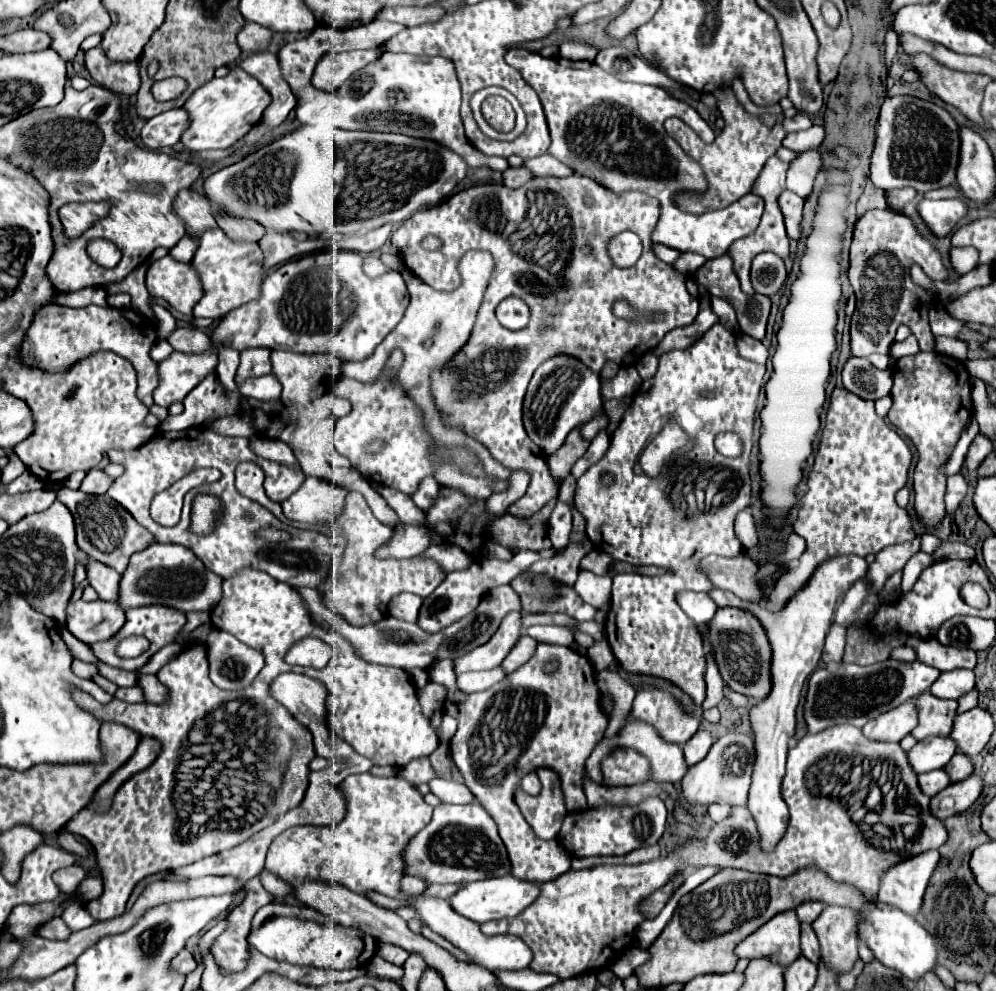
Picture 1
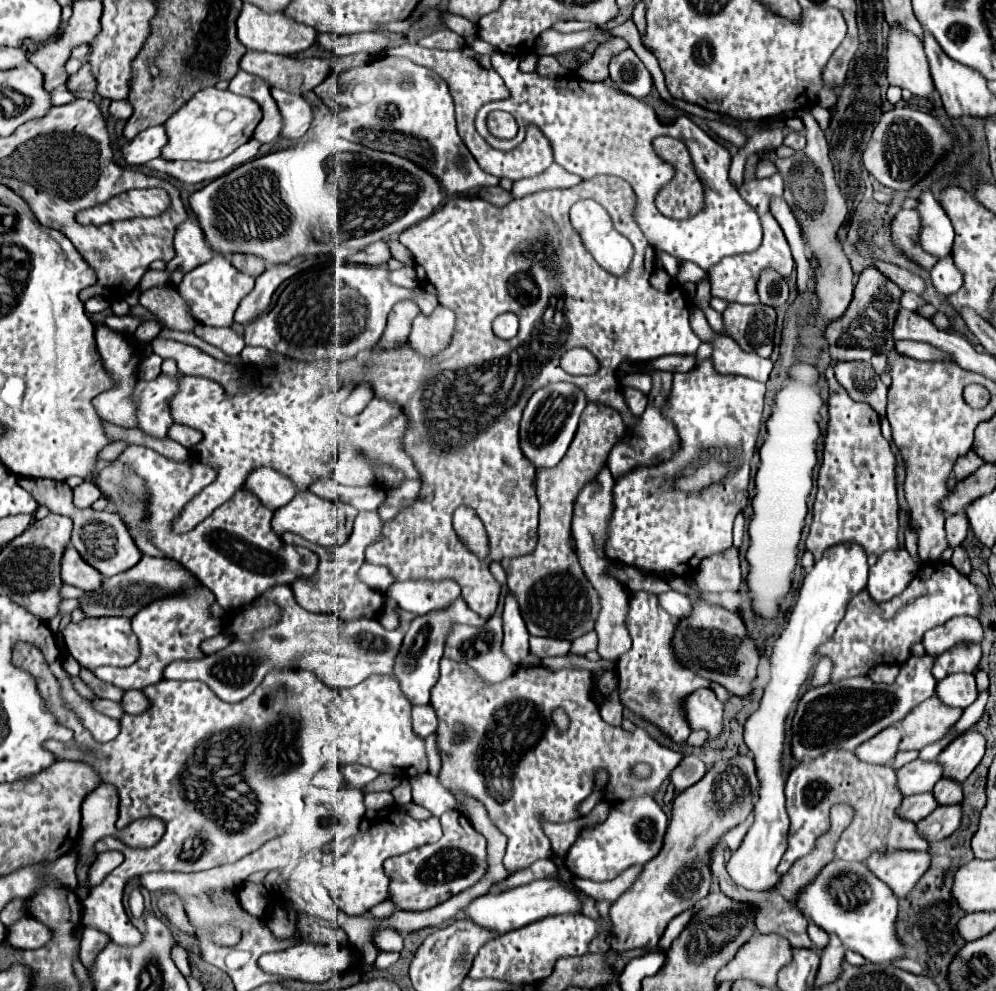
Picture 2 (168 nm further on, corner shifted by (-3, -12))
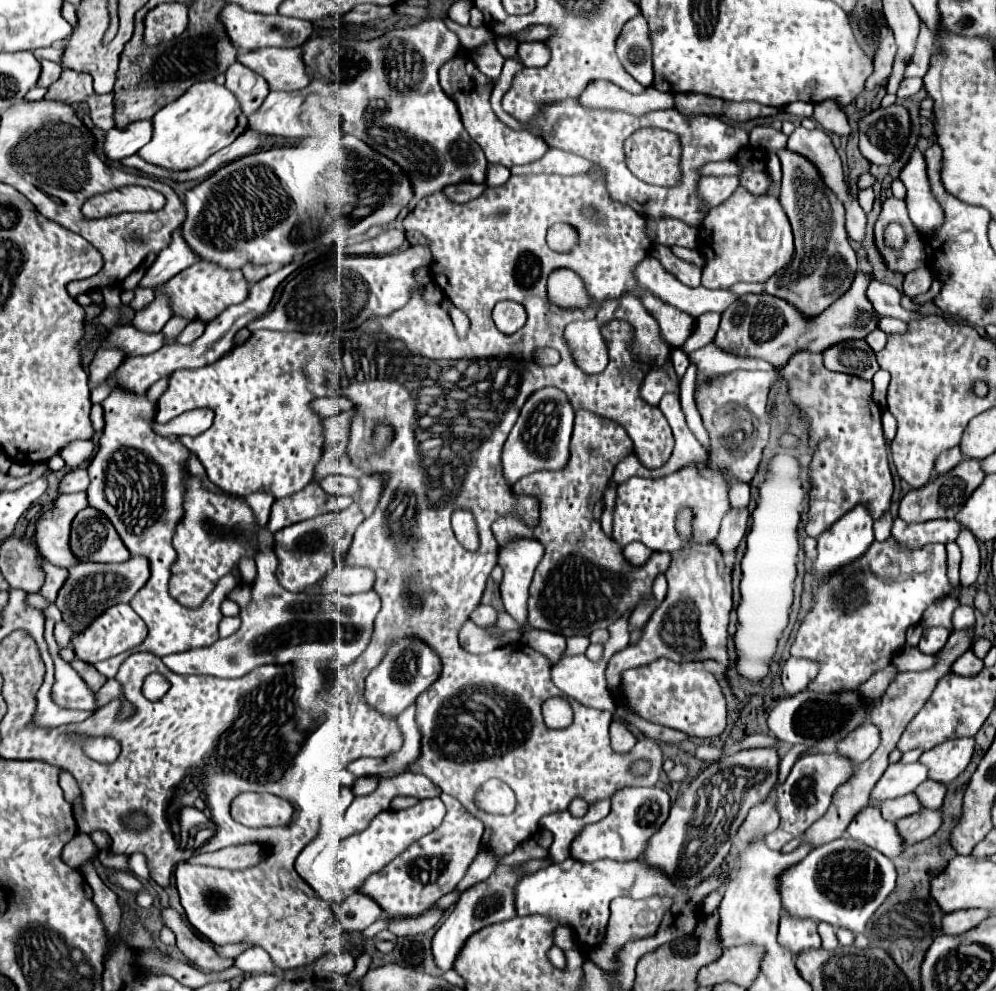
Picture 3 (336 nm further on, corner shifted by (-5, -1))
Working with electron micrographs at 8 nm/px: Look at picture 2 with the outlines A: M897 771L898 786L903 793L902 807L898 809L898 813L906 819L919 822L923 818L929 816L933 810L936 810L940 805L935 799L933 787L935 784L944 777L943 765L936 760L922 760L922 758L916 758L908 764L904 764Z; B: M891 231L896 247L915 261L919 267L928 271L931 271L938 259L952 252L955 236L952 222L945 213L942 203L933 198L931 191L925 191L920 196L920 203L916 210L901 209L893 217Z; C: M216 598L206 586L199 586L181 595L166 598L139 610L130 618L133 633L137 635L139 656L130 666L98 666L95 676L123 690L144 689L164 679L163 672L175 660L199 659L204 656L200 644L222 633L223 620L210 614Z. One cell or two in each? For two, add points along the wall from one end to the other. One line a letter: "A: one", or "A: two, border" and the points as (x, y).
A: two, border (931, 791), (912, 793), (903, 797)
B: two, border (915, 210), (921, 216), (921, 229), (918, 240), (929, 252), (938, 258)
C: one

